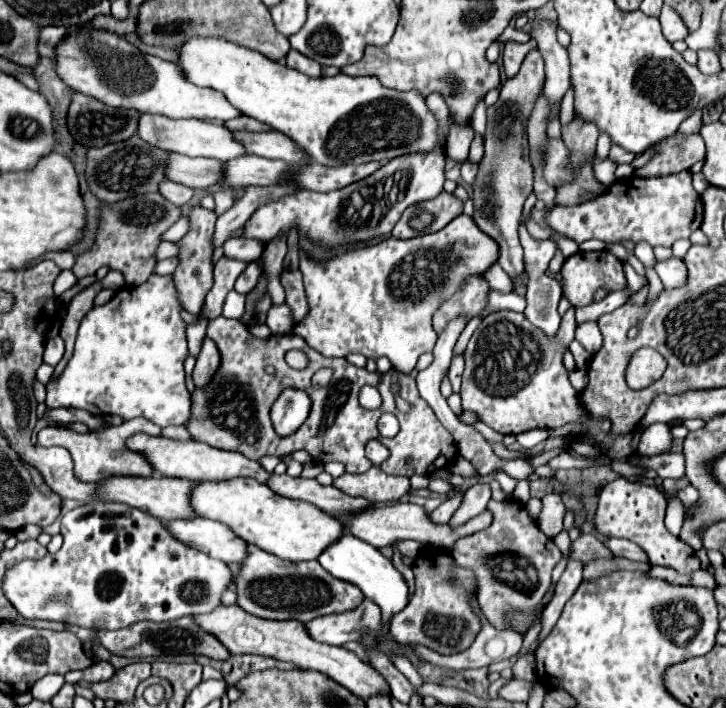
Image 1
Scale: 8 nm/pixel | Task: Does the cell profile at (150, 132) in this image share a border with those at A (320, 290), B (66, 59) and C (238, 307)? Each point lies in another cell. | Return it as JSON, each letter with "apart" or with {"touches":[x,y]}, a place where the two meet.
{"A":"apart","B":{"touches":[182,118]},"C":"apart"}

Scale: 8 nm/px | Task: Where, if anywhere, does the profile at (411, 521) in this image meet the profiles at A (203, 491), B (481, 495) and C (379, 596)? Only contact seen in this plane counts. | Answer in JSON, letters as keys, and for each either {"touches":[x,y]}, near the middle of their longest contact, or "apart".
{"A":{"touches":[344,525]},"B":{"touches":[467,521]},"C":{"touches":[364,540]}}

